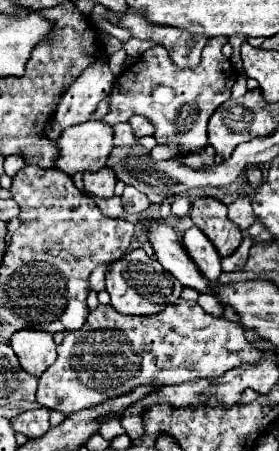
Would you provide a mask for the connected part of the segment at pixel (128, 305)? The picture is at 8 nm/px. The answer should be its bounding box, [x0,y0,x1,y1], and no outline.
[106,252,180,316]

